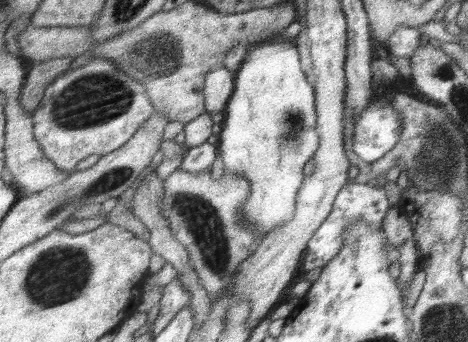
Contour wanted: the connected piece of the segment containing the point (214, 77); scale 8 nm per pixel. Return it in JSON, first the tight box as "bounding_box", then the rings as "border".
{"bounding_box":[205,63,235,113],"border":[[[219,63],[219,67],[213,67],[205,81],[205,97],[207,97],[207,113],[209,111],[227,111],[231,97],[235,95],[235,79],[227,65]]]}

